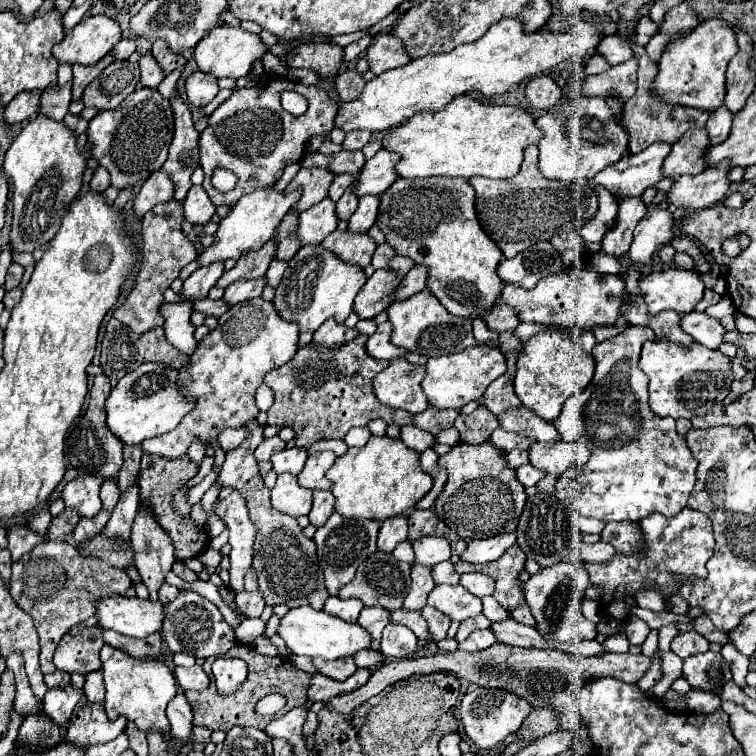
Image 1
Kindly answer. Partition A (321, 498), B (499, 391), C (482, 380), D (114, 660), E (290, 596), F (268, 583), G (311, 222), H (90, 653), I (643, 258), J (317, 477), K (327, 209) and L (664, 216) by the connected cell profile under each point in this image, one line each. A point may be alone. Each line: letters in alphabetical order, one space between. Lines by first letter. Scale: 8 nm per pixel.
A
B
C
D
E F
G K
H
I L
J

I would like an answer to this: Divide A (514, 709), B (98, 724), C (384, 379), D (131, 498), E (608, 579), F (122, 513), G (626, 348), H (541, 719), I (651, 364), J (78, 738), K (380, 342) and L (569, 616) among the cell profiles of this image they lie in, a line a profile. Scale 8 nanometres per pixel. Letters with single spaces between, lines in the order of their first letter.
A
B J
C
D F
E
G
H
I
K
L

